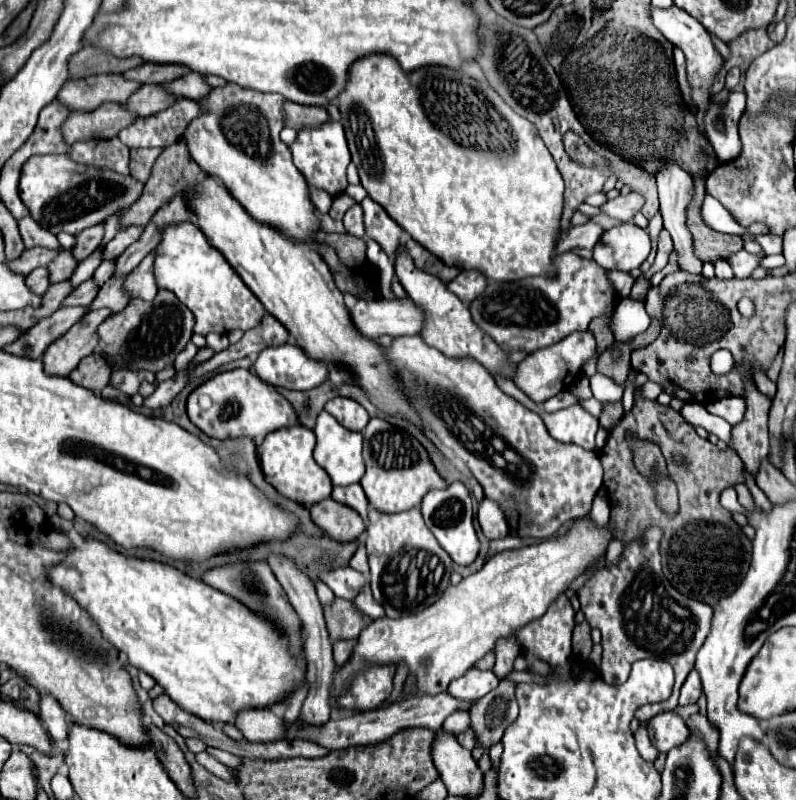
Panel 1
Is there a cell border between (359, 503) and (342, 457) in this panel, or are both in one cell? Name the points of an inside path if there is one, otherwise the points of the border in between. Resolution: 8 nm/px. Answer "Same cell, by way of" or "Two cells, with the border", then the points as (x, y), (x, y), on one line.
Two cells, with the border (334, 486), (346, 487), (352, 485), (353, 483), (360, 482)

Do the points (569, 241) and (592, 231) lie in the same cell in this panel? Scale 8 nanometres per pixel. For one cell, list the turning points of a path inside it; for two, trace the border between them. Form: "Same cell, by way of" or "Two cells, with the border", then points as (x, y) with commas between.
Same cell, by way of (580, 240)

